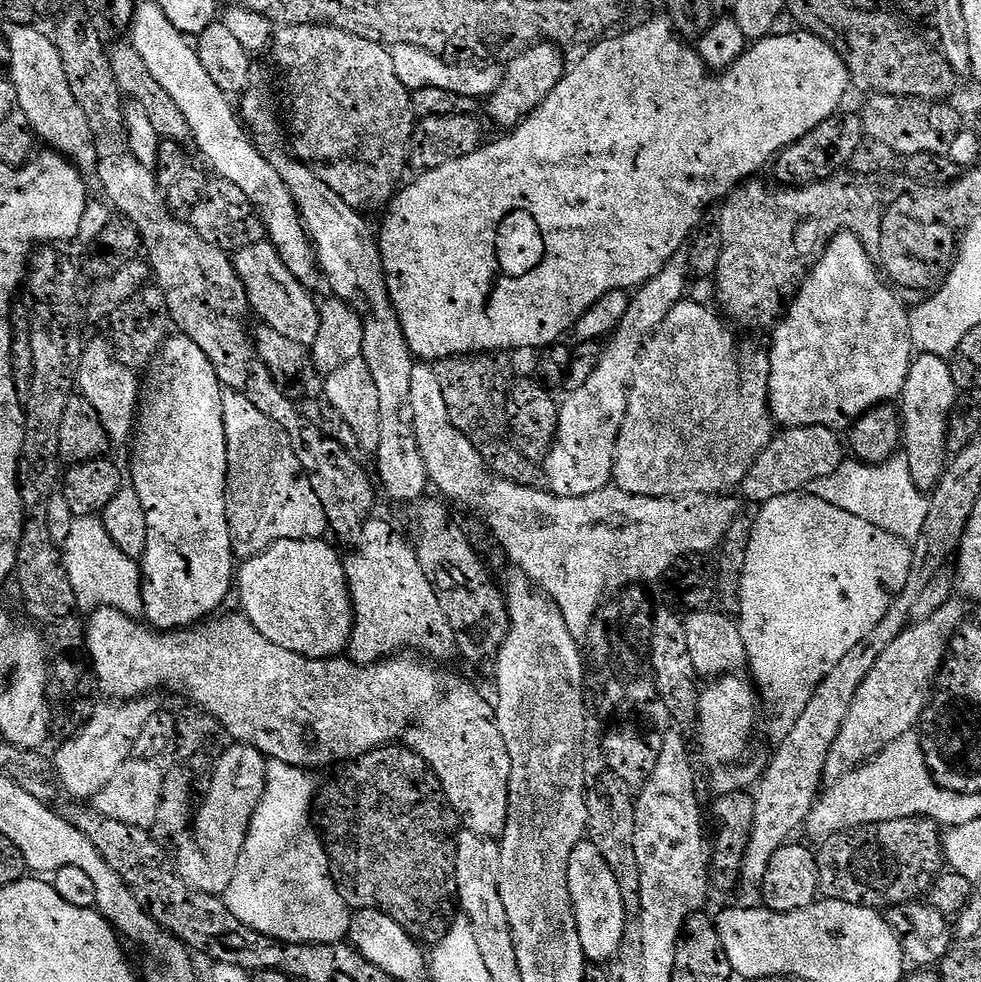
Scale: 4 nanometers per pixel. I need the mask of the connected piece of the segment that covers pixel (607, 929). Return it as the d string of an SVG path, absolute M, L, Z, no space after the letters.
M583 840L575 847L570 858L570 869L567 870L567 880L585 959L602 964L615 960L630 917L624 909L618 878L614 878L614 870L610 870L609 863L592 841Z

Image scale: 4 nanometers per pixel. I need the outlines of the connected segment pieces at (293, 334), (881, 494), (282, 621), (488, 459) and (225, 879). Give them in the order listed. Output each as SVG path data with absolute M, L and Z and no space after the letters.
M261 242L246 246L235 253L234 263L238 278L242 278L242 286L246 286L249 309L255 315L257 312L267 327L299 344L310 346L318 338L320 304L312 297L315 295L286 270L286 262L278 258L278 250L274 250L272 244Z
M900 454L881 464L865 464L863 460L845 458L834 474L810 482L806 491L808 495L822 498L822 502L830 502L830 506L838 506L838 510L846 510L846 514L854 514L854 518L862 518L862 522L870 522L870 526L878 526L886 530L886 534L894 534L894 538L905 542L914 542L918 534L922 534L926 514L930 514L929 497L914 483L910 466Z
M279 540L238 568L241 609L258 634L315 660L339 657L352 640L354 621L345 561L326 541Z
M473 354L471 356L454 356L451 360L441 360L435 365L438 382L442 386L442 394L446 398L446 410L452 424L478 450L489 469L497 473L499 479L512 480L515 484L536 486L542 480L542 468L537 461L526 458L523 447L510 435L510 379L508 380L507 359L496 354Z
M239 742L229 745L228 749L219 753L218 757L223 763L220 764L215 787L212 788L204 811L200 813L195 835L192 835L191 843L188 843L183 855L176 860L187 884L194 886L194 890L219 897L223 897L230 882L234 882L236 877L238 858L242 858L242 846L246 842L254 810L258 810L268 773L268 760L257 748Z

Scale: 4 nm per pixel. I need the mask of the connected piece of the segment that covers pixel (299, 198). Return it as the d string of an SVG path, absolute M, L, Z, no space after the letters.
M285 152L271 153L270 159L282 182L286 182L286 190L290 190L308 235L312 237L323 279L332 287L331 295L349 304L364 321L362 357L373 374L381 403L381 444L374 453L379 487L383 491L385 488L392 500L401 500L404 504L419 501L425 495L423 492L430 488L430 481L418 446L414 406L410 398L414 357L390 298L377 233L364 221L367 219L355 208L346 206L346 202L342 202L342 198L338 198L338 194L334 194L318 174L314 174L314 170L297 160L295 155Z

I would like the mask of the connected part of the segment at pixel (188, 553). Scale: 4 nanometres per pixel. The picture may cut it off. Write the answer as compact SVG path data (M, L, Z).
M183 334L167 337L147 367L146 375L148 377L143 377L140 389L134 443L131 445L132 476L130 472L130 486L142 502L142 510L146 510L148 531L146 550L142 557L142 616L157 631L179 631L207 621L213 614L219 613L228 591L234 588L232 531L226 518L228 447L226 426L222 422L225 389L218 374L214 374L214 366L210 366L210 358L198 350L198 342Z

